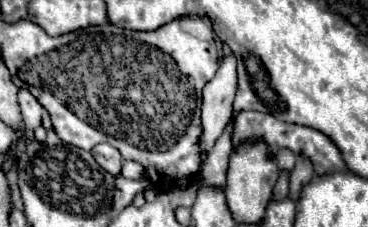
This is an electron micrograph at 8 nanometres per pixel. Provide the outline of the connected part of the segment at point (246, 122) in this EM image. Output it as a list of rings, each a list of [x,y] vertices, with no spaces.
[[[241,112],[241,116],[237,116],[235,140],[241,140],[241,136],[249,136],[249,132],[257,132],[257,136],[265,136],[265,140],[269,140],[269,144],[273,144],[273,152],[277,152],[281,146],[287,146],[295,154],[301,152],[303,156],[309,156],[309,160],[313,160],[313,164],[315,164],[315,172],[325,172],[325,168],[345,168],[345,162],[343,162],[337,146],[319,130],[313,130],[307,126],[297,126],[297,124],[287,124],[283,120],[277,120],[271,114]]]

